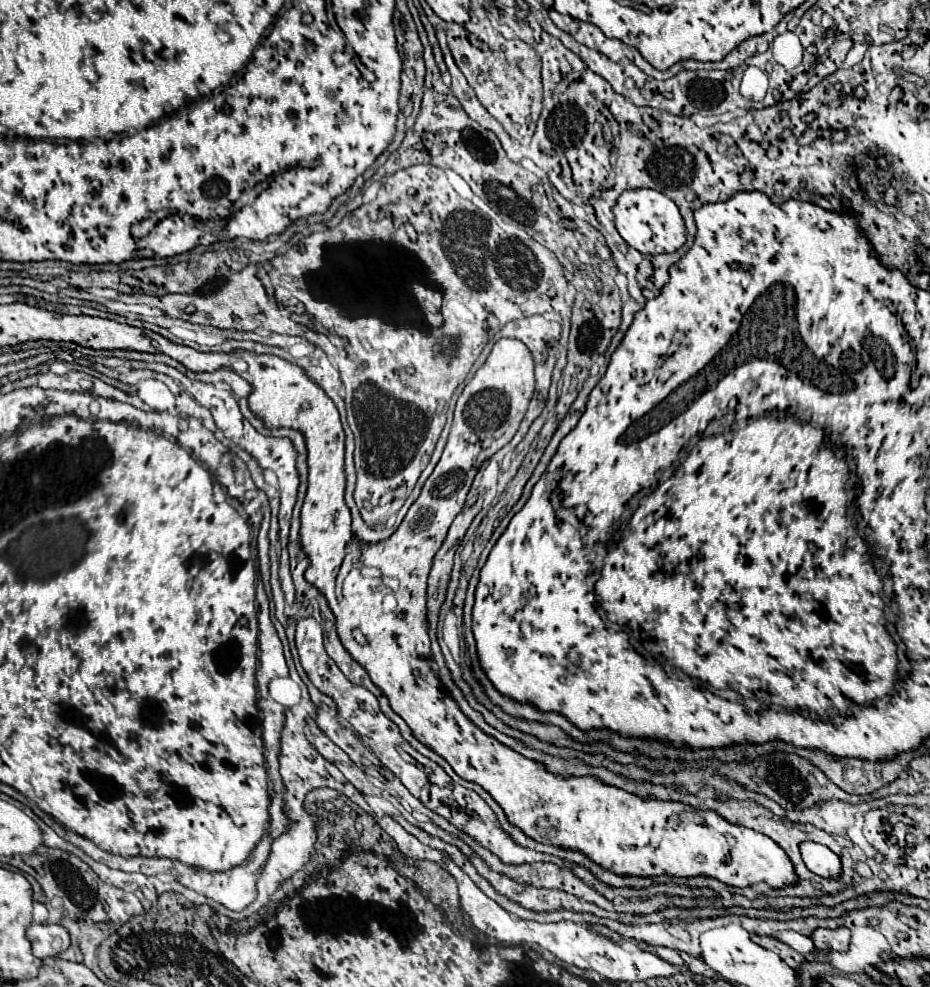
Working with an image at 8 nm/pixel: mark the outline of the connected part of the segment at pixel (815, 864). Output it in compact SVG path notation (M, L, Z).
M804 841L800 845L800 853L802 853L802 859L804 859L806 867L812 873L816 873L818 877L822 877L822 879L840 879L840 875L842 875L840 857L836 853L832 853L828 847Z

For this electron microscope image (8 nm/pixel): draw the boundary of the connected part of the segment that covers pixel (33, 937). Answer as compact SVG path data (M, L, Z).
M32 923L26 929L26 937L32 943L32 953L40 959L56 957L70 947L70 935L62 925Z

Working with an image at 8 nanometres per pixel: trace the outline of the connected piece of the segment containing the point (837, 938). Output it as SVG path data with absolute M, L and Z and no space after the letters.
M846 927L842 929L816 929L812 933L812 941L818 951L828 953L828 951L838 951L838 953L848 953L850 945L850 931Z

